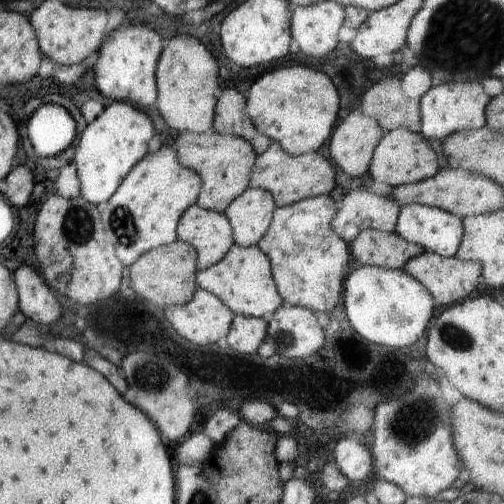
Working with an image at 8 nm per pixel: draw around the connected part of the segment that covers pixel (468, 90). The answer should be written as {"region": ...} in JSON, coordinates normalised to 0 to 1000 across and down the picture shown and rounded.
{"region":[[[954,161],[881,163],[857,173],[833,200],[835,250],[831,262],[851,278],[881,282],[897,262],[952,256],[964,248],[962,214],[974,194],[960,183]]]}

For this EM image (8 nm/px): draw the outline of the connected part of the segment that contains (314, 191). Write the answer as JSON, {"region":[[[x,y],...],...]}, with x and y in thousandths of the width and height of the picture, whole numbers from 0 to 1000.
{"region":[[[538,280],[528,302],[510,308],[494,369],[530,377],[544,391],[546,407],[562,411],[599,395],[651,387],[665,369],[665,335],[635,302],[579,310],[552,282]]]}

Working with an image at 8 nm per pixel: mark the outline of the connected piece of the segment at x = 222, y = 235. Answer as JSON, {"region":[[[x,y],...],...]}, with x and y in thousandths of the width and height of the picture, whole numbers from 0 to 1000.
{"region":[[[391,403],[365,419],[349,456],[353,478],[389,494],[393,538],[437,520],[464,484],[446,423],[403,415]]]}

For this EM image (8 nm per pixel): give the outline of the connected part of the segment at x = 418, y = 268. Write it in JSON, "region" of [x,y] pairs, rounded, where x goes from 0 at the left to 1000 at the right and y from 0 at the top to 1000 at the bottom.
{"region":[[[839,498],[837,504],[813,514],[800,534],[853,579],[865,607],[893,607],[927,593],[956,560],[956,526],[950,520],[909,516],[903,508],[869,508],[853,498]]]}

